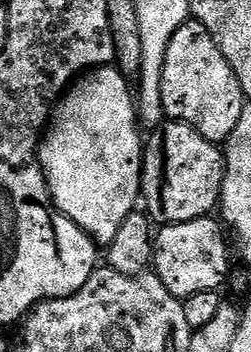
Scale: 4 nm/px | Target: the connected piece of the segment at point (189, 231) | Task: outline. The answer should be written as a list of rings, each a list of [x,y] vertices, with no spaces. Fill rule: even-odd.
[[[216,218],[170,223],[156,232],[152,270],[167,285],[167,293],[182,301],[195,297],[195,293],[221,291],[229,275],[229,247],[231,251],[226,228]]]

